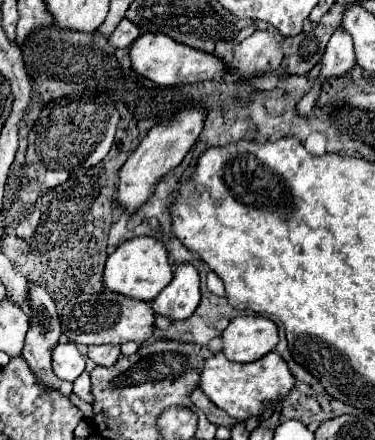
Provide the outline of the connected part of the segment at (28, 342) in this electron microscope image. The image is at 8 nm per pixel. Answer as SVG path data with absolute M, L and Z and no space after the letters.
M29 282L29 290L27 290L27 304L29 304L29 332L25 336L25 346L23 346L23 358L29 362L29 368L33 372L37 372L39 380L45 382L47 386L57 388L63 396L69 396L73 390L73 384L59 380L53 370L51 370L51 348L59 342L61 336L61 324L59 324L59 314L57 314L57 306L55 300L49 296L47 288L37 284L37 282Z

